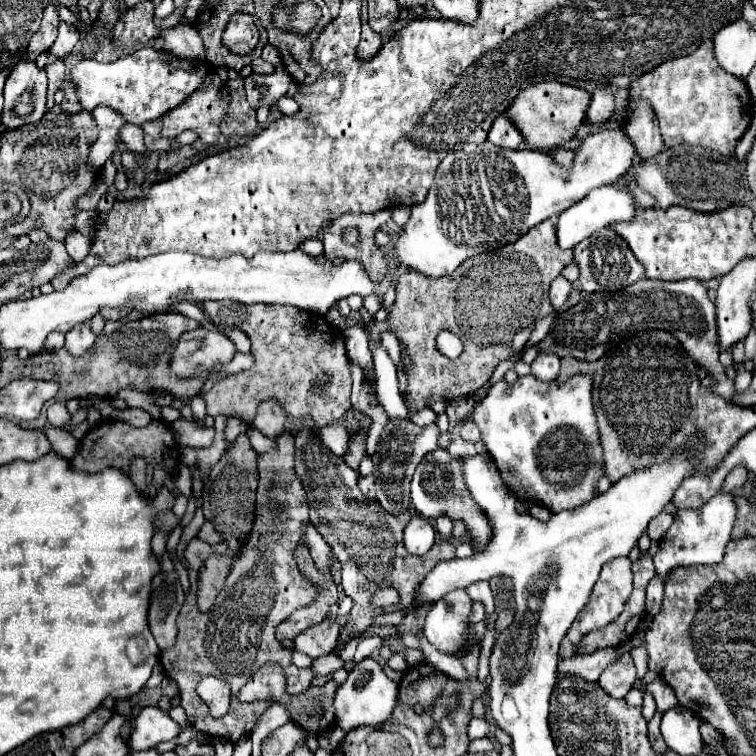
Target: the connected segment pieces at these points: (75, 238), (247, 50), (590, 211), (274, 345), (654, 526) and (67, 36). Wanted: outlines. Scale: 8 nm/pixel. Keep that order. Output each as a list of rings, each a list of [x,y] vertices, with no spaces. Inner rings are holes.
[[[75,230],[75,232],[67,235],[65,246],[68,248],[68,254],[72,256],[72,260],[78,263],[80,260],[83,260],[88,254],[88,251],[90,251],[91,242]]]
[[[234,14],[234,18],[230,18],[226,24],[226,34],[222,34],[222,44],[226,44],[228,50],[238,56],[252,54],[258,46],[258,40],[260,32],[254,24],[254,18],[248,14]]]
[[[600,186],[590,190],[590,194],[586,194],[578,204],[574,204],[570,210],[564,210],[556,222],[556,236],[558,236],[558,244],[560,248],[574,248],[578,242],[582,242],[584,238],[588,238],[590,234],[594,234],[596,230],[616,224],[616,222],[632,222],[634,214],[636,214],[636,200],[628,190],[620,190],[616,186]]]
[[[206,302],[204,312],[218,326],[246,332],[252,340],[254,354],[254,366],[250,370],[228,376],[204,394],[210,416],[224,414],[252,424],[258,404],[266,398],[274,398],[290,420],[312,420],[318,428],[334,424],[352,412],[352,378],[344,336],[342,330],[332,328],[324,316],[298,310],[296,306],[252,304],[248,308],[238,308],[234,302]],[[320,372],[332,374],[332,382],[324,392],[314,388],[314,378]]]
[[[668,512],[658,514],[658,516],[650,522],[650,526],[648,526],[650,538],[652,538],[652,540],[660,540],[662,534],[670,528],[670,522],[672,522],[672,514],[668,514]]]
[[[60,22],[58,30],[60,32],[58,32],[56,42],[50,46],[50,54],[54,54],[56,58],[66,58],[72,52],[72,48],[78,44],[80,34],[78,34],[78,30],[74,26],[70,26],[66,22]]]

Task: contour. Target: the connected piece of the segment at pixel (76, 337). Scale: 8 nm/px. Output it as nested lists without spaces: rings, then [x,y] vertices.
[[[78,324],[74,330],[70,330],[66,334],[66,350],[70,356],[78,358],[82,354],[86,354],[86,350],[92,350],[96,342],[96,334],[92,334],[88,324]]]

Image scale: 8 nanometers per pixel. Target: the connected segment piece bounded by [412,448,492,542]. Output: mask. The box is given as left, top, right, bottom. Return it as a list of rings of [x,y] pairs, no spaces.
[[[442,448],[426,454],[424,462],[418,464],[412,478],[412,502],[424,518],[438,518],[442,512],[446,512],[452,520],[464,520],[474,540],[488,542],[492,536],[488,518],[482,514],[478,504],[472,500],[472,496],[466,494],[464,476],[460,472],[458,460],[450,460],[450,454]]]

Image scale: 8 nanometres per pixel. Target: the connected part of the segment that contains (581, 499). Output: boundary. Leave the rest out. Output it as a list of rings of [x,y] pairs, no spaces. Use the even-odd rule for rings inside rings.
[[[532,374],[520,376],[516,382],[496,382],[488,396],[476,404],[472,420],[482,432],[482,442],[496,462],[506,486],[522,500],[542,502],[552,514],[582,506],[594,498],[596,482],[604,476],[602,448],[598,440],[598,424],[592,408],[592,382],[588,376],[574,376],[566,384],[540,382]]]

